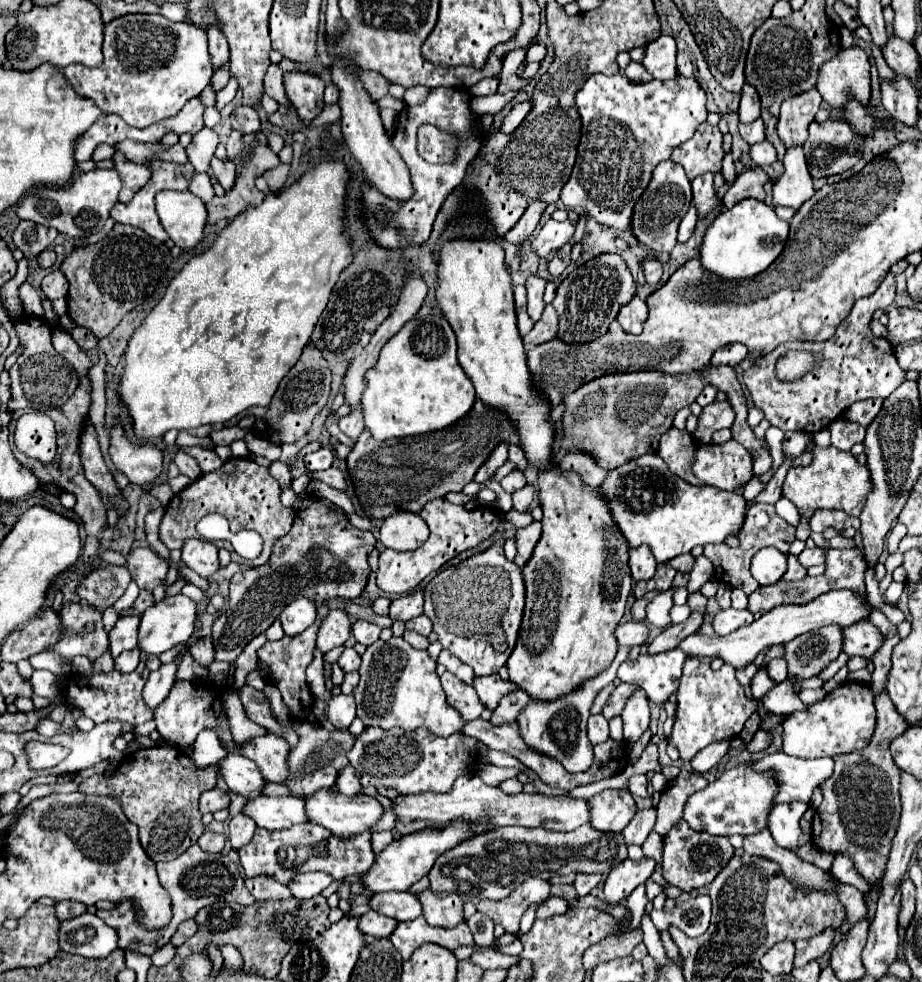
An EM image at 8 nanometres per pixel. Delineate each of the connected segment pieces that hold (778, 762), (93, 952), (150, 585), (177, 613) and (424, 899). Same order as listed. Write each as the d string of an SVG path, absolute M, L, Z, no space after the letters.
M785 752L767 754L759 762L753 764L757 770L775 770L779 780L779 794L775 804L779 802L811 802L813 792L823 786L825 780L833 774L833 758L813 758L801 760L789 756Z
M83 914L73 920L61 922L59 944L63 952L79 954L85 958L103 958L119 950L117 930L107 926L95 914Z
M139 546L139 548L133 548L125 558L127 558L127 570L131 572L133 582L141 590L155 590L157 586L167 588L165 576L167 576L169 564L157 552L153 552L147 546Z
M165 596L147 608L139 626L139 648L147 654L161 654L191 638L197 618L197 604L185 596Z
M423 890L419 894L419 900L423 904L423 916L431 926L455 928L465 922L463 900L461 896L457 896L457 892L443 892L441 896L437 896L429 890Z

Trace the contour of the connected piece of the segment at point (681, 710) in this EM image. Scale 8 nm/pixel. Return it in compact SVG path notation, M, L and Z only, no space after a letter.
M689 658L677 690L677 716L669 744L679 750L681 760L693 760L693 756L711 742L739 736L743 724L755 710L757 702L749 700L745 690L737 684L733 666L723 664L719 670L711 670L709 664Z

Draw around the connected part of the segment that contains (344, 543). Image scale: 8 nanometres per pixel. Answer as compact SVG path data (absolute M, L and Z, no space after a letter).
M313 500L305 510L297 510L291 532L277 538L271 558L257 568L259 576L231 578L229 608L225 608L213 624L215 660L233 664L245 644L265 632L273 620L277 620L277 614L293 602L293 598L305 596L317 602L329 598L359 598L371 572L367 556L375 544L375 536L353 528L347 514L339 506L331 508Z

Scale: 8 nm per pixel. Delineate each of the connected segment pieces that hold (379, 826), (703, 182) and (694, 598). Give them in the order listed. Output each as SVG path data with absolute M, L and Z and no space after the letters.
M386 810L381 817L381 820L377 822L372 831L379 832L383 830L388 830L392 832L395 836L395 834L397 834L397 830L395 828L396 819L396 815L393 812Z
M705 172L691 182L693 184L693 202L695 202L701 218L707 212L721 206L721 200L715 196L715 190L713 190L713 178L715 178L713 172Z
M689 594L689 600L687 600L687 606L693 610L693 612L703 612L707 610L707 598L701 594Z

